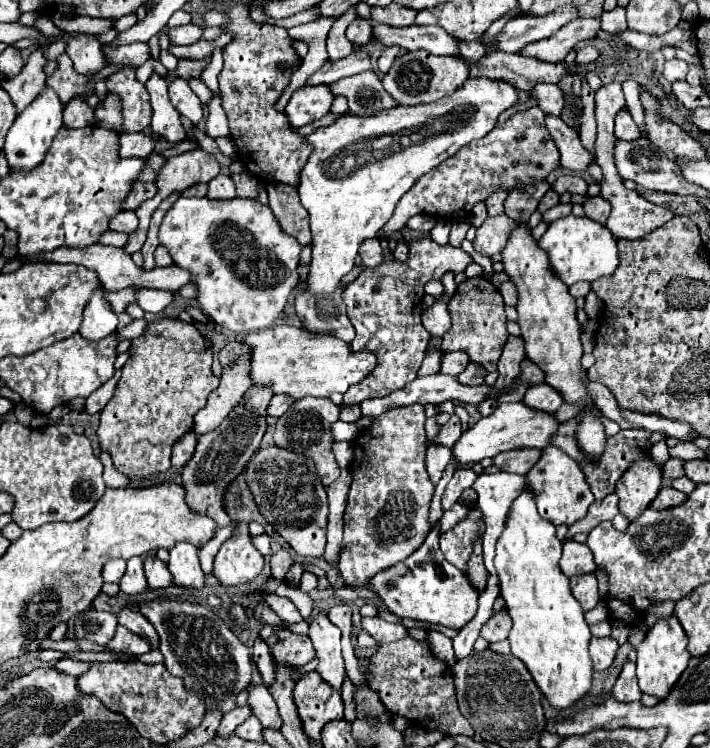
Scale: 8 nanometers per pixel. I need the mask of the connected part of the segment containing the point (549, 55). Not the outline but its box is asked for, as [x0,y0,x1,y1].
[518,18,600,62]

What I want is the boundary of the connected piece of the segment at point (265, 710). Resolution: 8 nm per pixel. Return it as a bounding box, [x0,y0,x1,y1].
[246,682,280,730]

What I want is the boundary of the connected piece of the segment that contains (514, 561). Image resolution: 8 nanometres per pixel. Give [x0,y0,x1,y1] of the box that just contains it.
[494,490,592,710]

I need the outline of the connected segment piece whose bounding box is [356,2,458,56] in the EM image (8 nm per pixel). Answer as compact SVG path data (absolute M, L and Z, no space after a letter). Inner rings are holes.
M364 2L356 4L356 16L364 18L372 26L372 38L382 46L402 46L404 50L426 50L436 56L458 54L458 40L452 40L442 28L436 26L414 26L414 28L392 28L388 24L378 24L370 16L370 6Z

